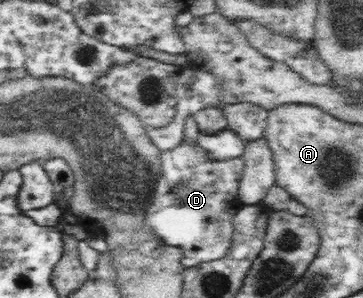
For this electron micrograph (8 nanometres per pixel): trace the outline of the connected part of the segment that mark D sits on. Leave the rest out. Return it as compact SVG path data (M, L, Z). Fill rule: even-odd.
M186 141L172 152L162 153L162 176L158 187L154 189L152 203L146 208L146 223L166 243L166 246L184 249L181 259L182 267L190 269L205 261L224 257L232 244L232 218L245 205L238 199L238 189L243 177L244 160L242 157L226 161L211 161L205 156L204 150L196 146L188 146Z

